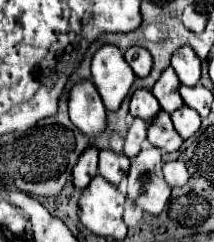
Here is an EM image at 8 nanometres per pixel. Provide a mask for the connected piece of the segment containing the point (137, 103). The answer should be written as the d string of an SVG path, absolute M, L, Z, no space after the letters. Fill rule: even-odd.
M136 89L130 99L130 115L148 121L160 111L160 103L148 89Z

